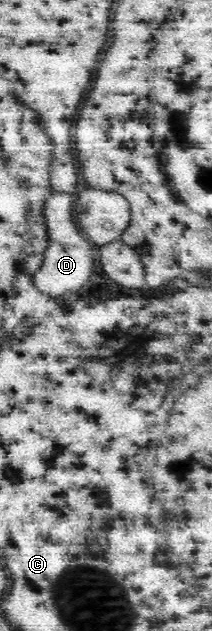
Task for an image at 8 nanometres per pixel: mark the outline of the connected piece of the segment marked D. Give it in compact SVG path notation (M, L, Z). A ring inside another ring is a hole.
M54 190L44 207L44 217L48 223L48 249L42 259L40 271L34 275L34 283L42 293L52 297L64 295L68 291L78 291L82 285L88 283L94 267L94 251L74 224L73 204L68 192L58 193Z

